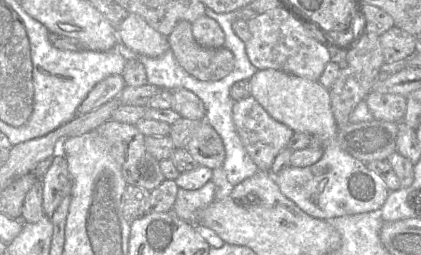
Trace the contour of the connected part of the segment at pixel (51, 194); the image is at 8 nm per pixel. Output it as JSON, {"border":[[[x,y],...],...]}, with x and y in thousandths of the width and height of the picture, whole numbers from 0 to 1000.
{"border":[[[138,596],[124,627],[109,682],[100,694],[102,718],[102,824],[109,847],[124,851],[145,788],[166,769],[173,733],[173,698],[147,596]]]}

